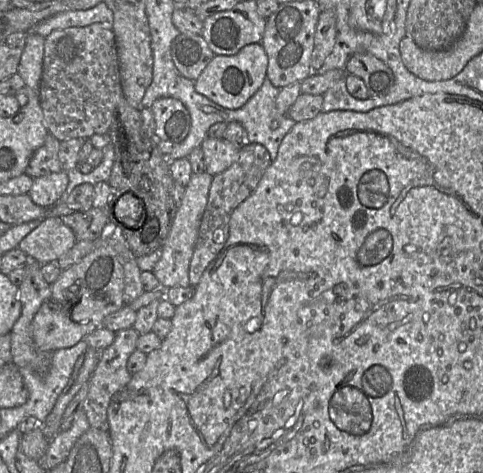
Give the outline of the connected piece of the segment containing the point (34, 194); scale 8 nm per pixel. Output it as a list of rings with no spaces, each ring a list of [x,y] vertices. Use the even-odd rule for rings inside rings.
[[[62,170],[34,178],[28,195],[35,204],[50,208],[60,199],[67,185],[68,175],[66,171]]]

